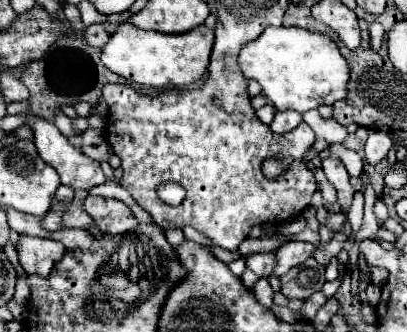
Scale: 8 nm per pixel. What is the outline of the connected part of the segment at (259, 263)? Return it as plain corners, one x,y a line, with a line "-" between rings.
257,253
257,255
249,255
245,257
247,261
247,269
251,269
255,275
259,277
269,277
271,269
275,265
275,257
273,253

